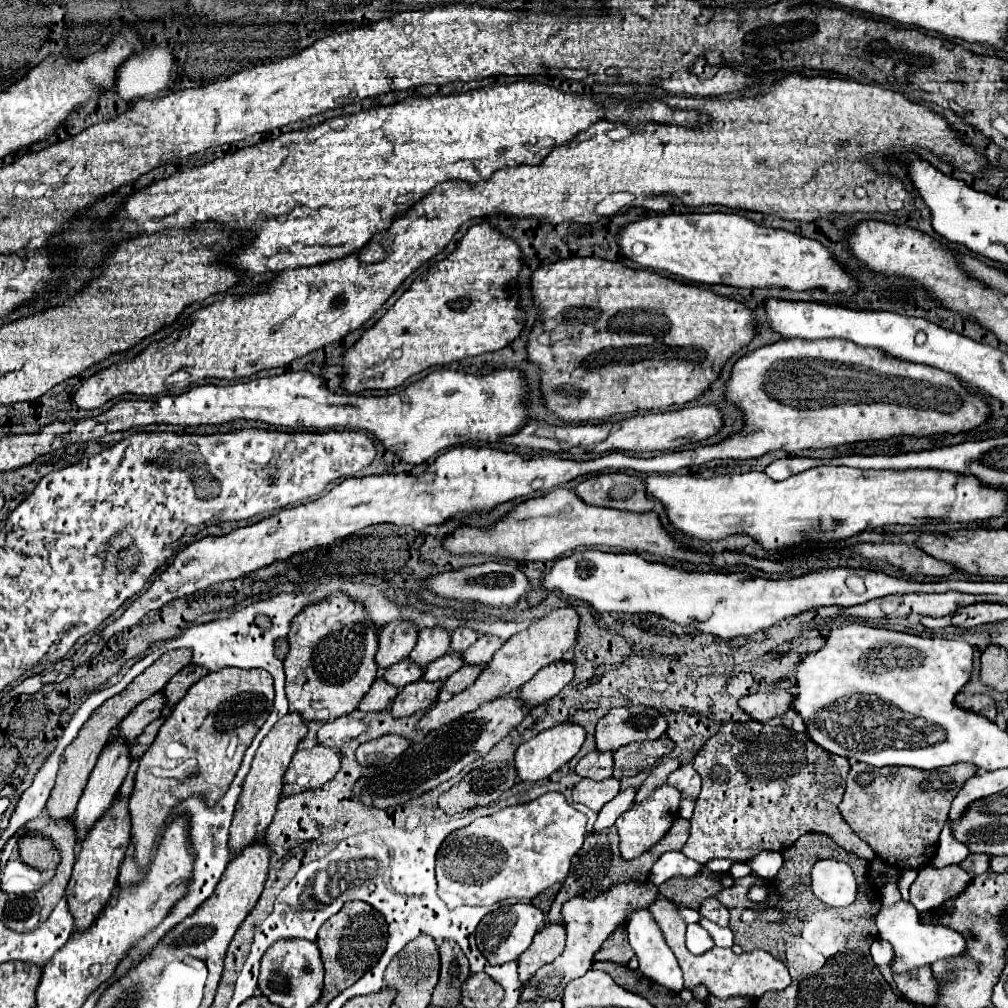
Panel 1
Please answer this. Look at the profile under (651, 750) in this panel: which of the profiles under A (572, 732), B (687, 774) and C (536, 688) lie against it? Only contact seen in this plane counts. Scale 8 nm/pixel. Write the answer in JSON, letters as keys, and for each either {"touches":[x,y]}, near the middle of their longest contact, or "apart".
{"A":"apart","B":"apart","C":"apart"}

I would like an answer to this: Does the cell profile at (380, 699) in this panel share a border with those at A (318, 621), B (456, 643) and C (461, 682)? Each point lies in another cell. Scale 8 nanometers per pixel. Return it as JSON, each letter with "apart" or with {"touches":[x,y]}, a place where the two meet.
{"A":{"touches":[365,693]},"B":"apart","C":"apart"}

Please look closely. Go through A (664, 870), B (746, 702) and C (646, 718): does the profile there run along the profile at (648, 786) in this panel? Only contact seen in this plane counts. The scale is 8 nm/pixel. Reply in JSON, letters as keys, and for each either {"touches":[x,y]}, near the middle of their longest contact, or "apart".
{"A":"apart","B":"apart","C":"apart"}

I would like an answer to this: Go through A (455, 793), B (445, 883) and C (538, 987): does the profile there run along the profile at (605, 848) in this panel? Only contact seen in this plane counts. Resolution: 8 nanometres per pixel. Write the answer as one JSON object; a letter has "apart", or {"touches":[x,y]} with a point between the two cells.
{"A":"apart","B":{"touches":[572,858]},"C":{"touches":[596,896]}}

